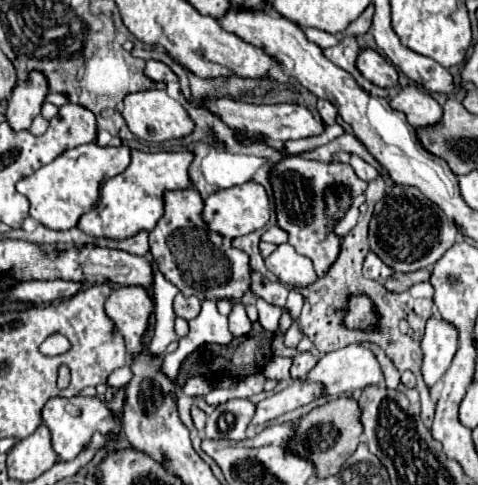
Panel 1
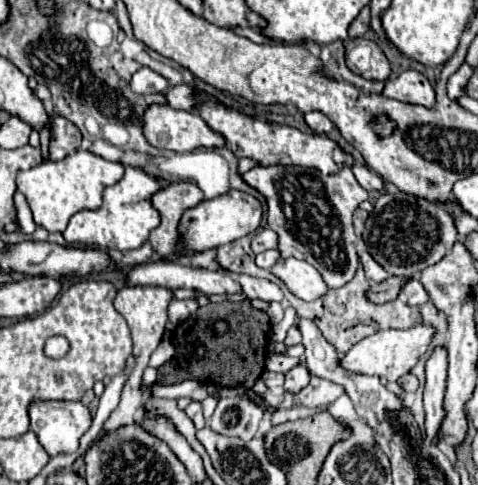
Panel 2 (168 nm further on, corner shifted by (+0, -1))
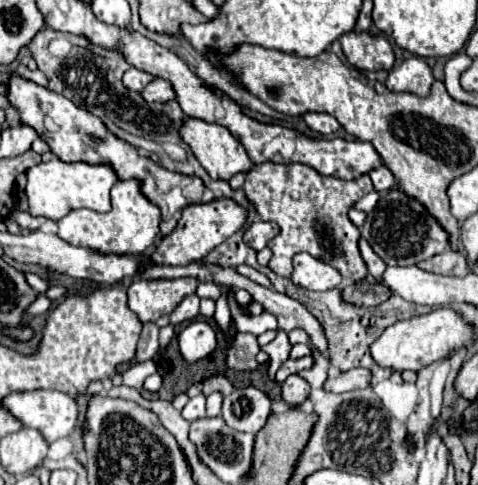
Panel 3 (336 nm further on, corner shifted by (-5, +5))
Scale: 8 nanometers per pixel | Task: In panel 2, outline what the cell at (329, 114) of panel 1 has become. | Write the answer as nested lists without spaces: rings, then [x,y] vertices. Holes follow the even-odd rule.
[[[308,112],[308,114],[306,114],[306,124],[308,124],[316,134],[328,134],[328,132],[334,128],[334,124],[330,122],[330,118],[328,118],[326,114],[322,114],[322,112]]]

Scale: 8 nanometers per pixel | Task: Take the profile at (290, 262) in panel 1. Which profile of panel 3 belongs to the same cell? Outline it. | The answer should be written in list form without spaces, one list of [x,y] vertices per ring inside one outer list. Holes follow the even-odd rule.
[[[301,252],[293,258],[293,276],[291,280],[297,286],[303,286],[307,290],[329,290],[329,288],[337,288],[343,282],[343,276],[331,268],[329,264],[325,264],[323,260]]]

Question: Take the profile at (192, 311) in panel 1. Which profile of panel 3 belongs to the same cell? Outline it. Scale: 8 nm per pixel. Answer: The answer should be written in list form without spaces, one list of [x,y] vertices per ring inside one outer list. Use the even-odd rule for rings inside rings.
[[[187,296],[173,312],[171,312],[171,316],[169,316],[169,320],[171,320],[171,326],[177,326],[177,324],[181,324],[181,322],[187,322],[187,320],[193,320],[193,318],[197,318],[197,314],[199,314],[199,296]]]

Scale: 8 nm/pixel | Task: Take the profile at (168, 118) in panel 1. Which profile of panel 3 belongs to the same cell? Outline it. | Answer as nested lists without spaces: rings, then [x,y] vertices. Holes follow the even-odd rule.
[[[187,118],[185,126],[181,128],[181,138],[191,146],[193,154],[197,156],[197,160],[201,162],[201,166],[207,170],[207,174],[213,180],[225,180],[229,182],[235,174],[243,172],[247,174],[253,168],[253,162],[249,160],[243,144],[231,136],[231,132],[219,124],[209,124],[197,118]]]

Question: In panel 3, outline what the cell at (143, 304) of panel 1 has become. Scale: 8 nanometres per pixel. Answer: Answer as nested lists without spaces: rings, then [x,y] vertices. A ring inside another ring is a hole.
[[[133,278],[129,286],[129,308],[141,322],[157,322],[159,316],[171,314],[183,298],[195,294],[197,284],[199,280],[195,278]]]

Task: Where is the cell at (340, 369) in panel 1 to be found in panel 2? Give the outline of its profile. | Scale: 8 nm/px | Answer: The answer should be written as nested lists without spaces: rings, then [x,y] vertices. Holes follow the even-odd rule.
[[[416,326],[412,330],[384,330],[376,332],[374,336],[364,338],[362,342],[354,344],[346,354],[340,354],[340,362],[344,370],[352,374],[366,374],[366,376],[378,376],[382,382],[396,382],[402,374],[406,374],[418,360],[420,354],[430,344],[432,338],[430,326]]]

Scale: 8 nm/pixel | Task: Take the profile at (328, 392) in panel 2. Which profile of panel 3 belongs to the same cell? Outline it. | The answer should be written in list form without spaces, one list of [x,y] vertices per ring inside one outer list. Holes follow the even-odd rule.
[[[353,368],[349,372],[337,372],[331,374],[325,382],[325,388],[329,392],[347,392],[357,388],[367,388],[371,382],[371,370],[367,368]]]

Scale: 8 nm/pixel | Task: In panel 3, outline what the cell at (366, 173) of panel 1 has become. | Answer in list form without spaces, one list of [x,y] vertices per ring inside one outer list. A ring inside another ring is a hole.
[[[381,166],[381,168],[377,168],[377,170],[371,170],[369,176],[371,176],[373,186],[375,186],[377,192],[387,192],[387,190],[391,190],[391,188],[397,186],[395,176],[391,174],[391,170],[389,170],[387,166]]]

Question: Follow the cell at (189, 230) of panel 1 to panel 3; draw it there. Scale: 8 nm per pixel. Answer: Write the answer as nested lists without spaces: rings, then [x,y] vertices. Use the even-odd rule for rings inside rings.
[[[15,76],[15,78],[11,78],[7,98],[19,110],[23,124],[35,128],[39,138],[49,144],[51,152],[59,160],[85,162],[85,164],[109,164],[111,168],[115,168],[115,174],[119,180],[131,180],[131,178],[139,180],[143,196],[147,196],[147,200],[161,210],[161,234],[163,236],[171,234],[171,230],[177,226],[185,206],[201,202],[201,196],[205,190],[201,178],[165,170],[151,158],[139,156],[137,148],[133,144],[117,138],[115,134],[111,134],[101,118],[87,112],[85,108],[75,106],[65,96],[61,96],[53,90],[47,90],[35,82]]]

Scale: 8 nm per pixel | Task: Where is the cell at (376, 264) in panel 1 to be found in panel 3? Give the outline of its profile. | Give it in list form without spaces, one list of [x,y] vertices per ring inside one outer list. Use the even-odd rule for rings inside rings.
[[[361,238],[359,240],[359,250],[361,250],[361,256],[363,256],[363,260],[365,260],[365,264],[367,264],[367,268],[369,268],[369,274],[375,278],[375,280],[381,280],[381,276],[379,274],[383,274],[385,272],[385,262],[371,250],[371,246],[367,244],[367,240],[365,238]]]

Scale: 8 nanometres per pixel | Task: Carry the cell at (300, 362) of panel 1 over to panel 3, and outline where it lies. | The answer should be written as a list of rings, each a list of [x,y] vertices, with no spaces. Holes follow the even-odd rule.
[[[297,374],[289,376],[289,378],[281,384],[281,390],[283,390],[283,392],[281,392],[283,402],[289,404],[291,408],[301,406],[301,404],[309,398],[309,384],[307,384],[301,376],[297,376]]]

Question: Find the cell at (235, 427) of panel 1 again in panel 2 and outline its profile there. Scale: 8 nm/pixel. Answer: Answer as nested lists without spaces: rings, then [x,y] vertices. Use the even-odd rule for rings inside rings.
[[[220,398],[208,426],[222,436],[236,436],[242,440],[252,440],[258,424],[262,420],[262,410],[248,398]]]

